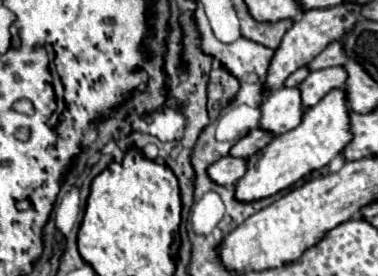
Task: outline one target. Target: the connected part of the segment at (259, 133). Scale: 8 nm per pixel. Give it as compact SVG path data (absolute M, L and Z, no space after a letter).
M254 128L250 130L244 138L238 140L238 144L230 150L230 156L238 156L238 158L248 158L254 156L256 152L260 152L262 148L266 148L276 136L272 132L266 132L262 128Z

